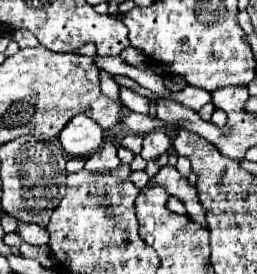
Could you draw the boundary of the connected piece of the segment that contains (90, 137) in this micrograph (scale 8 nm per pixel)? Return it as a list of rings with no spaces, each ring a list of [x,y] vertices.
[[[75,115],[59,133],[59,141],[71,157],[85,157],[103,145],[103,129],[87,115]]]

